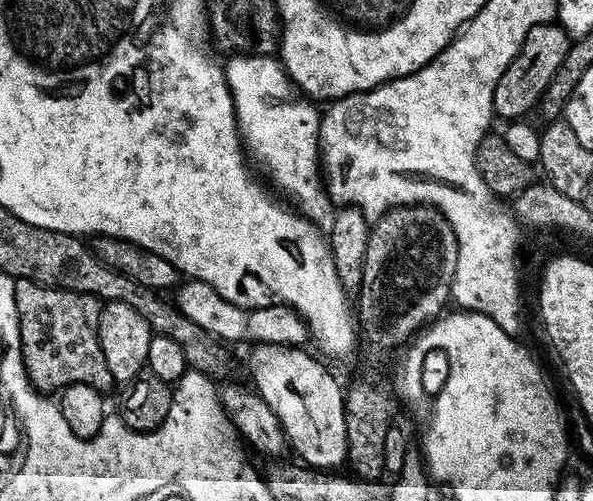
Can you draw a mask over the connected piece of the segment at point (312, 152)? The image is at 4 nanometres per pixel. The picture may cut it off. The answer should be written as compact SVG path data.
M233 54L230 57L223 64L225 81L233 95L237 131L248 155L269 171L268 183L282 197L289 196L285 198L296 211L308 218L316 228L328 230L331 222L335 222L337 208L323 179L322 113L318 105L299 94L280 59L252 54Z

